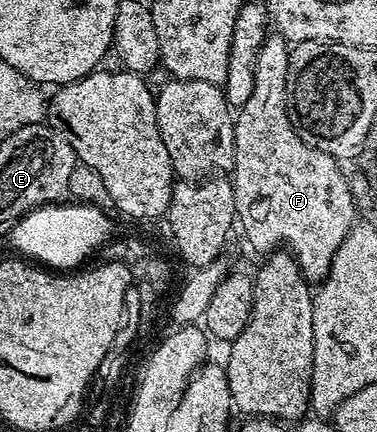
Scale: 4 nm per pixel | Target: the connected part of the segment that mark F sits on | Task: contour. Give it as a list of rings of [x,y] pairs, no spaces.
[[[277,34],[267,35],[258,59],[256,86],[252,90],[252,98],[248,98],[248,102],[244,102],[244,106],[237,109],[234,122],[236,150],[232,169],[232,183],[236,198],[234,215],[240,232],[242,228],[247,242],[256,251],[271,254],[285,246],[297,260],[307,280],[321,282],[330,273],[330,267],[344,238],[351,228],[355,227],[355,202],[351,181],[342,173],[343,165],[323,150],[309,145],[294,128],[291,109],[288,107],[291,49],[291,45],[284,37]]]

